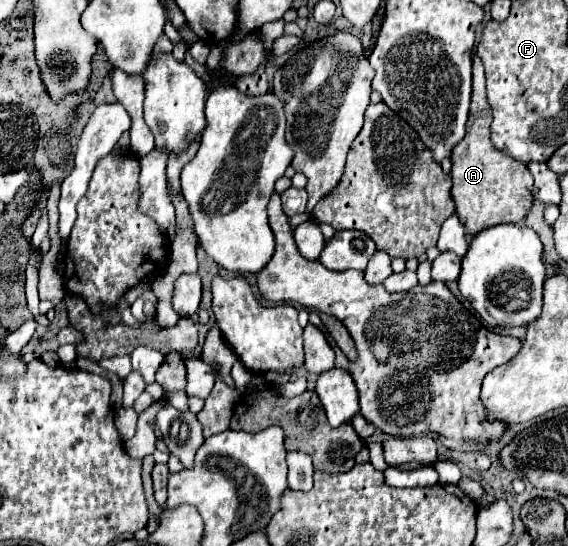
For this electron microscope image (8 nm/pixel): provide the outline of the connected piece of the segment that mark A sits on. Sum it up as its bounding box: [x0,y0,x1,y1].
[451,56,533,238]

